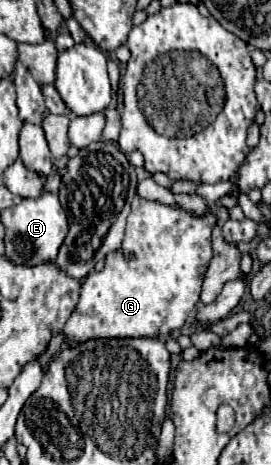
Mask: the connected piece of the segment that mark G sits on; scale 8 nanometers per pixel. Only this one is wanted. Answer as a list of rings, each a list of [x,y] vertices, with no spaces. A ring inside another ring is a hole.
[[[135,197],[131,203],[131,215],[127,219],[123,247],[109,253],[103,271],[91,271],[81,283],[79,303],[65,323],[65,335],[69,343],[87,339],[111,339],[111,337],[157,337],[181,329],[187,317],[195,311],[201,295],[203,275],[213,257],[211,229],[217,217],[207,211],[205,215],[193,215],[175,205],[163,205],[159,201],[147,201]],[[125,251],[133,251],[135,259],[127,261]]]

